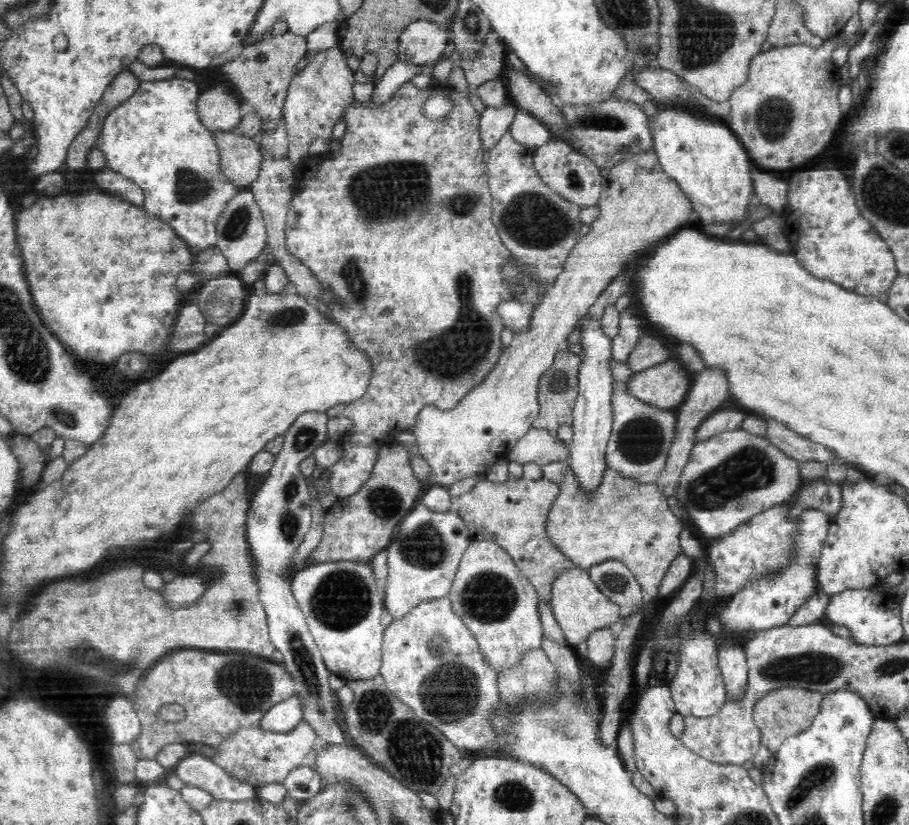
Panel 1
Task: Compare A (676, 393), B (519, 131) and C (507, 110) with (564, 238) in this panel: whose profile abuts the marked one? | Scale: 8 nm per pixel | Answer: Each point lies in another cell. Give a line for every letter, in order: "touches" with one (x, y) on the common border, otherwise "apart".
A: apart
B: touches (519, 142)
C: touches (499, 139)

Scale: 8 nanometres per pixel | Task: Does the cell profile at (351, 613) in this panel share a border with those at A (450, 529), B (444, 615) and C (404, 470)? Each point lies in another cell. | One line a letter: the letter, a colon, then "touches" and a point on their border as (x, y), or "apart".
A: touches (382, 598)
B: touches (380, 652)
C: touches (339, 560)

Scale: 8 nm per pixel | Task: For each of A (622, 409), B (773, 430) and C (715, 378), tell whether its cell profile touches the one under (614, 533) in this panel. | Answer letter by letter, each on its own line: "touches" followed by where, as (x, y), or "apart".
A: touches (627, 477)
B: apart
C: touches (659, 491)

